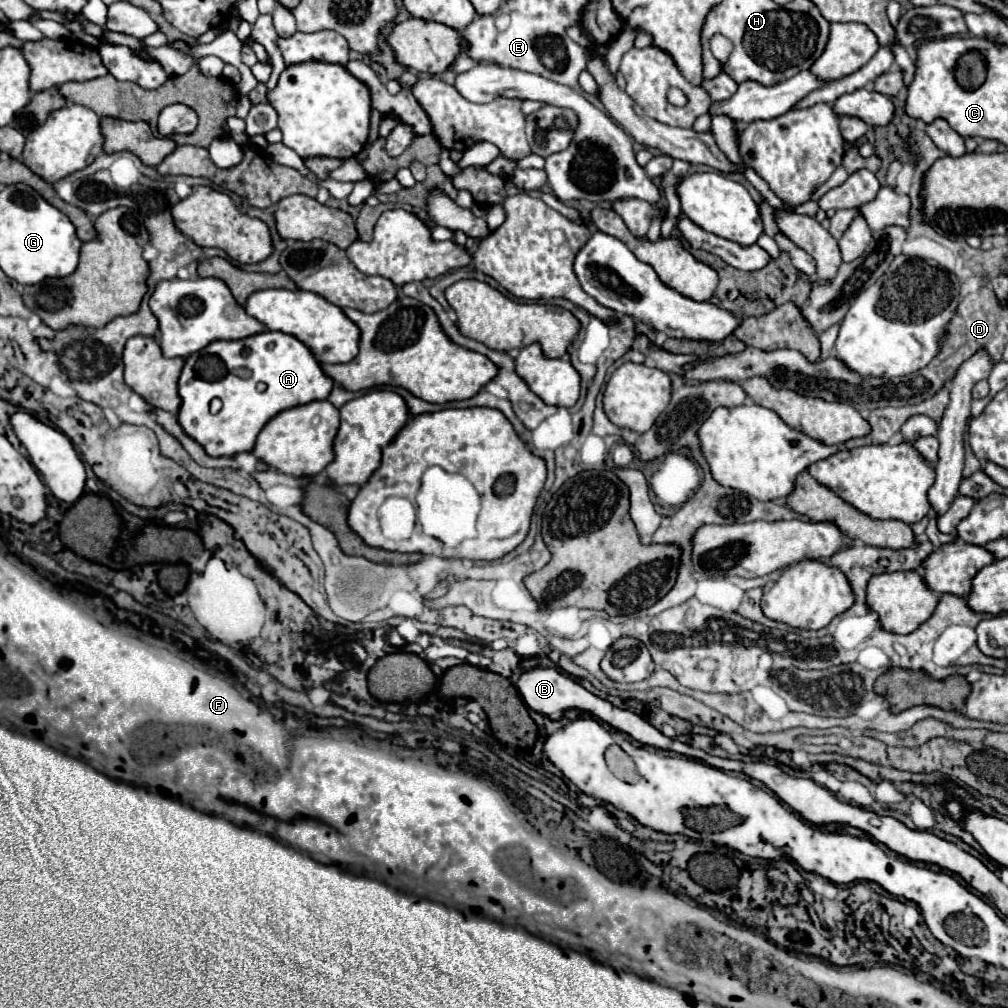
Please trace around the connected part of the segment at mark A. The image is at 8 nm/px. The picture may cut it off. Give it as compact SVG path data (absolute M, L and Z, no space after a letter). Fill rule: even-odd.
M265 330L261 334L249 336L245 340L217 340L205 346L203 350L191 354L185 360L181 378L179 378L179 396L183 400L179 408L179 422L183 430L197 440L209 456L235 456L241 452L251 452L257 440L257 434L261 428L281 410L295 408L301 404L309 404L313 400L327 400L333 390L333 380L323 374L321 364L317 358L291 334ZM265 382L267 390L259 392L257 384ZM213 398L219 398L223 402L223 408L219 414L209 412L209 404Z

